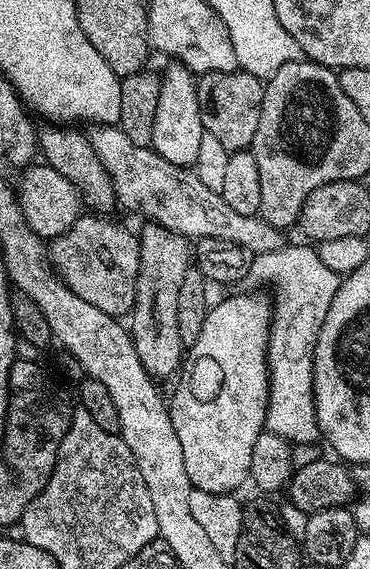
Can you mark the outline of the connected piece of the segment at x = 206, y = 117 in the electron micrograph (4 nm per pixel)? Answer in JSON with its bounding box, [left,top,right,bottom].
[198,69,263,153]

